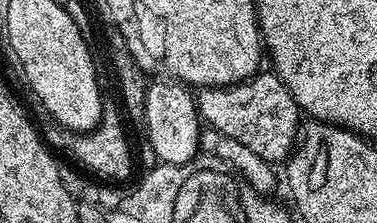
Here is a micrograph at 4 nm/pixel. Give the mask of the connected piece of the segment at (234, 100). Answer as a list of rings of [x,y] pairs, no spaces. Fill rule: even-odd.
[[[259,71],[248,80],[228,84],[224,88],[203,88],[197,93],[196,103],[199,117],[209,127],[220,130],[222,136],[236,138],[240,146],[248,146],[248,150],[252,150],[252,154],[260,154],[260,158],[282,162],[296,147],[300,136],[300,109],[285,82],[273,71]]]

